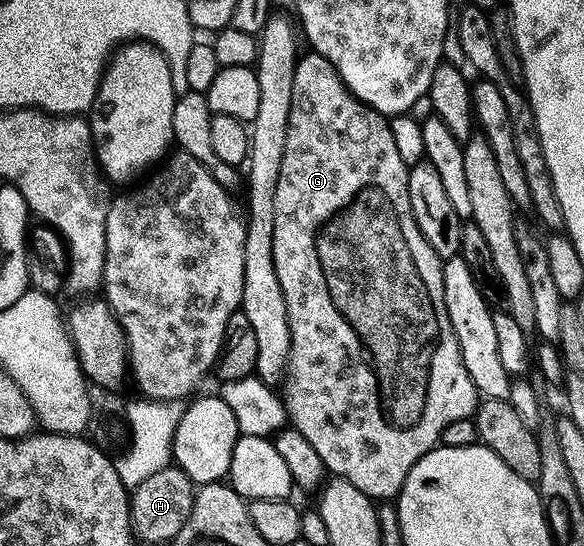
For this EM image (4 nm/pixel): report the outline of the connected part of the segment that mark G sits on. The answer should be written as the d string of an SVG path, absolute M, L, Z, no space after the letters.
M313 51L303 52L298 58L296 75L292 79L292 107L288 111L288 140L284 143L284 163L280 163L280 179L276 179L276 231L272 235L272 259L276 263L276 279L280 279L280 291L284 291L284 307L288 311L288 327L290 328L290 364L284 378L284 386L286 385L286 393L284 392L285 409L289 424L296 431L300 431L300 435L304 435L304 439L308 439L308 443L312 443L316 455L320 455L320 459L325 463L327 470L335 477L343 477L345 481L352 483L352 487L364 491L364 495L368 495L378 503L386 503L397 498L398 494L402 492L410 468L424 454L430 452L441 442L444 427L448 427L448 423L456 423L456 419L473 418L480 400L478 388L474 385L473 379L470 378L464 365L460 343L456 339L456 331L452 331L452 323L448 319L448 307L444 307L443 258L438 257L436 251L432 251L432 247L428 245L428 239L424 239L424 235L420 233L420 227L416 227L416 219L410 210L410 200L408 199L409 174L410 170L404 163L404 159L400 159L400 151L396 148L396 142L392 140L389 120L383 114L377 113L372 107L365 105L359 97L354 97L352 91L348 91L348 87L340 79L336 67L332 67L332 63L328 63L328 59L324 59L324 55Z

